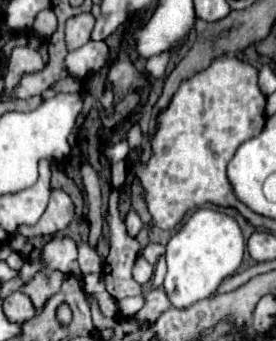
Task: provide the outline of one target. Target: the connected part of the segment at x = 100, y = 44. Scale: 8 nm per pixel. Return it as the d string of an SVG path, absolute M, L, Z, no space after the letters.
M88 41L84 47L72 51L64 59L64 69L72 77L88 77L100 71L108 59L108 45L104 41Z

